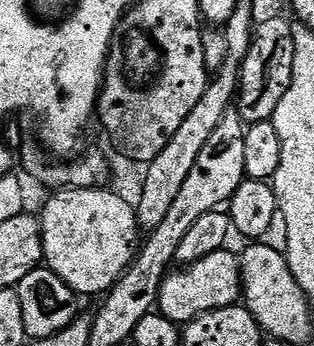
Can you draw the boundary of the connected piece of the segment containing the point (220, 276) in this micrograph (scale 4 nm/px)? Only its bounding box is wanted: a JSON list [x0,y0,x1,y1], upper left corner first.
[159,251,242,326]

